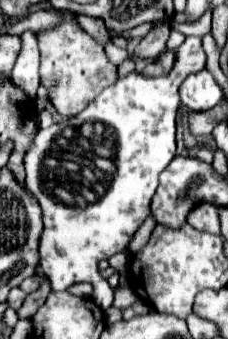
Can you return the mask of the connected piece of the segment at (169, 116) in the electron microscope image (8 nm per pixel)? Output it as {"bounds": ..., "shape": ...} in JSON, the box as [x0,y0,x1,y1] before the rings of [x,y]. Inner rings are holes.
{"bounds":[24,37,206,309],"shape":[[[186,37],[184,45],[180,45],[180,51],[178,51],[178,59],[172,67],[172,71],[164,77],[142,77],[140,73],[132,71],[130,75],[126,75],[124,79],[118,79],[114,85],[106,87],[96,99],[82,111],[78,113],[76,117],[72,119],[66,119],[62,123],[54,123],[52,127],[48,129],[38,129],[34,133],[34,139],[30,143],[30,147],[26,149],[26,155],[24,155],[24,167],[26,167],[26,189],[38,199],[40,207],[42,207],[42,213],[44,213],[44,231],[40,235],[40,271],[46,273],[46,277],[50,279],[50,285],[52,285],[52,291],[66,291],[70,285],[74,283],[80,283],[80,281],[88,281],[94,285],[94,291],[96,291],[96,297],[98,297],[98,305],[108,309],[112,305],[112,295],[114,291],[108,287],[108,281],[100,275],[98,271],[98,263],[102,259],[108,259],[124,249],[128,249],[136,229],[144,223],[144,219],[150,215],[150,201],[152,201],[152,195],[156,193],[156,187],[158,187],[158,175],[168,167],[168,163],[174,159],[174,153],[176,153],[176,111],[180,107],[180,97],[178,97],[178,87],[180,83],[190,75],[190,73],[198,73],[206,67],[206,53],[202,49],[202,39],[200,37]]]}

